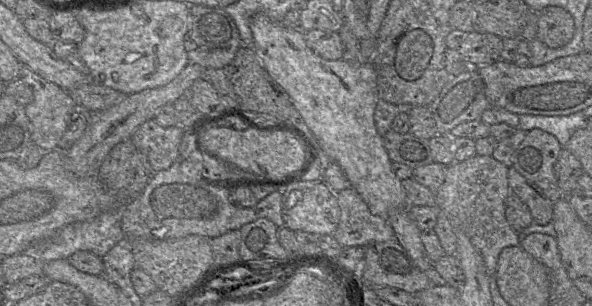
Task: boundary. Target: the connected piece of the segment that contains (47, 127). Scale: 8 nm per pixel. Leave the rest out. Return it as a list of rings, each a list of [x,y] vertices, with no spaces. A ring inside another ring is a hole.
[[[24,64],[21,65],[18,78],[29,84],[33,90],[34,99],[25,106],[26,115],[32,125],[32,142],[36,143],[43,151],[57,149],[76,105],[74,99],[68,91],[44,79]]]

